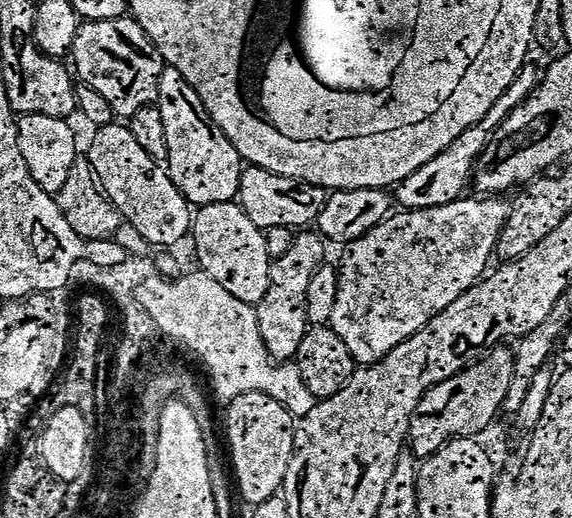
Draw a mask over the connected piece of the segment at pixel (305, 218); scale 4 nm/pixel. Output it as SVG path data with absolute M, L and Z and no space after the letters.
M250 167L242 174L242 192L240 204L242 210L263 231L270 229L301 230L317 222L322 210L326 208L327 190L320 185L305 185L302 181L293 181L290 177L281 177L267 169Z

